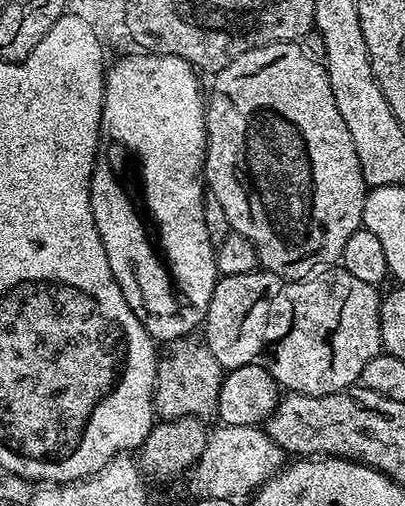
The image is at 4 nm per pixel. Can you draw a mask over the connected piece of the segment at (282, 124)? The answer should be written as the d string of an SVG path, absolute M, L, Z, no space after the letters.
M275 42L272 45L257 46L256 49L238 55L237 59L229 63L224 70L214 74L213 81L215 86L209 89L209 96L205 101L207 106L205 181L209 186L210 196L217 203L221 203L221 207L225 210L225 219L229 219L232 230L249 239L249 243L253 243L257 251L260 266L266 272L276 273L284 282L298 283L310 278L324 267L334 266L343 256L345 243L349 243L349 235L356 233L363 224L362 211L369 186L361 171L357 151L353 147L353 135L349 135L349 127L345 127L345 119L341 119L341 111L337 111L337 99L333 99L333 87L327 78L326 68L320 62L309 59L301 51L298 43Z

